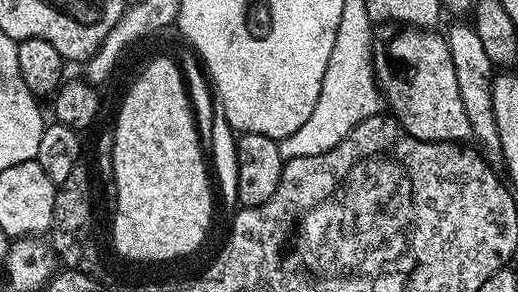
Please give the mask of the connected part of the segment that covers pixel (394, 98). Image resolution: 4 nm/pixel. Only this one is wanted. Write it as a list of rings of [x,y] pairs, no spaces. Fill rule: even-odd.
[[[400,31],[400,32],[404,32],[404,33],[398,34],[397,37],[394,38],[393,41],[389,43],[388,53],[392,57],[405,57],[405,59],[408,60],[409,63],[412,64],[412,65],[408,65],[408,66],[399,65],[398,62],[391,61],[391,59],[388,58],[388,57],[384,57],[382,59],[379,58],[379,61],[378,61],[378,84],[379,84],[379,86],[382,90],[383,96],[386,98],[387,106],[388,106],[388,103],[389,103],[389,105],[393,109],[393,110],[391,109],[391,112],[394,114],[396,120],[399,121],[401,125],[403,125],[404,130],[406,132],[408,132],[410,134],[410,136],[418,138],[419,141],[428,141],[428,142],[446,141],[446,142],[451,142],[453,140],[453,137],[452,137],[452,133],[451,133],[450,130],[448,130],[448,129],[436,129],[440,125],[439,119],[436,118],[436,117],[442,116],[443,113],[459,114],[461,112],[462,106],[460,104],[460,92],[458,91],[458,78],[454,75],[454,63],[450,60],[450,58],[447,55],[441,56],[441,53],[442,53],[441,40],[440,40],[440,43],[436,39],[431,40],[430,38],[427,37],[426,34],[424,34],[424,33],[427,33],[427,32],[424,32],[424,31]],[[439,53],[440,53],[440,56],[441,56],[440,66],[428,65],[428,56],[436,57],[436,56],[439,55]],[[431,89],[432,89],[432,105],[431,105],[430,102],[428,102],[428,99],[426,97],[427,93],[430,92]]]

